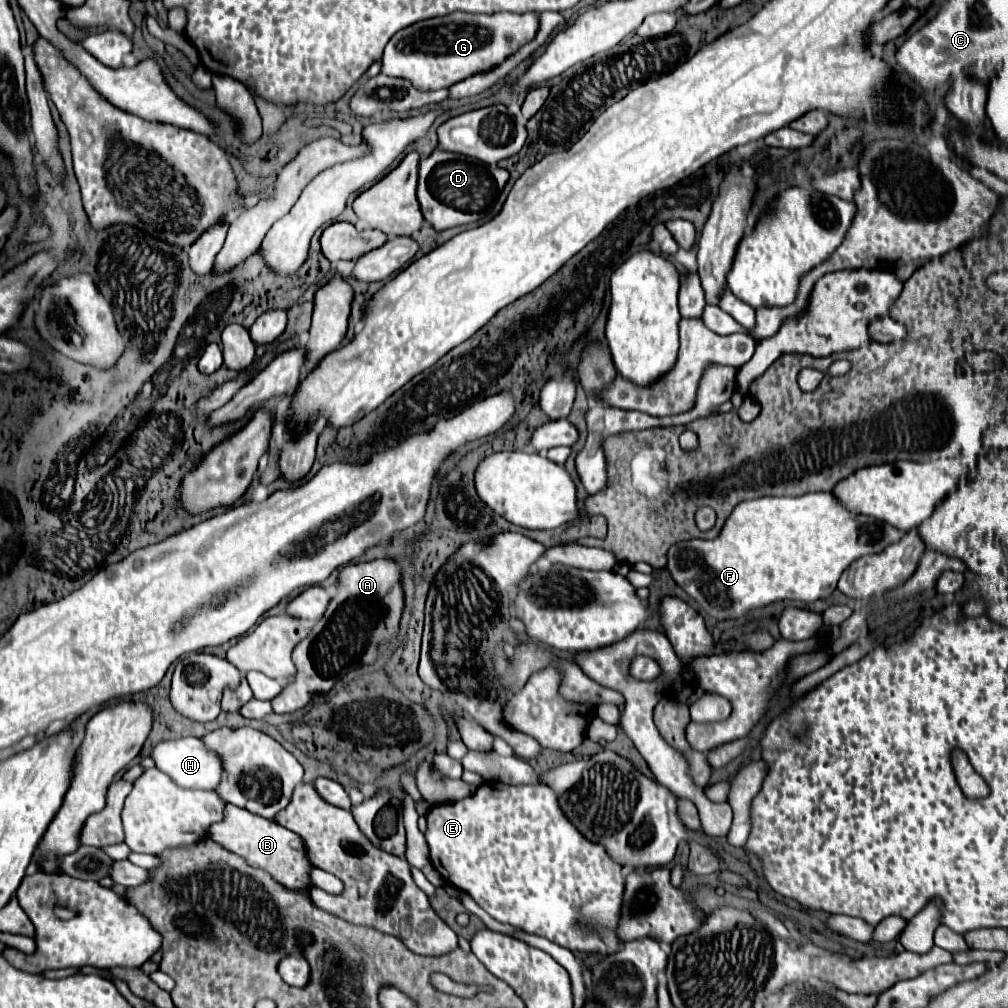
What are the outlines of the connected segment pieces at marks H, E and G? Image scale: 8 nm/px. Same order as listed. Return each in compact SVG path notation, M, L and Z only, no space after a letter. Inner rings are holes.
M181 738L181 740L167 740L153 748L151 758L155 760L157 768L169 774L179 786L183 788L199 788L199 790L215 790L223 776L223 762L219 760L217 752L211 752L201 738Z
M485 782L473 796L433 806L427 812L425 838L431 850L431 864L443 880L471 894L495 920L543 936L571 952L609 956L621 950L623 940L619 940L617 928L625 888L623 866L611 860L601 844L587 840L563 816L553 788L545 784L509 786L503 782Z
M451 12L449 16L437 16L415 22L399 30L385 46L381 72L387 76L407 78L419 90L449 88L455 82L495 68L521 44L529 42L537 32L539 18L535 14L467 14Z

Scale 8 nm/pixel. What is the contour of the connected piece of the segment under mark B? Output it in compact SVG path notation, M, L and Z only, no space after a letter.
M227 804L225 808L225 820L217 822L209 828L211 840L221 844L223 848L243 856L251 866L267 870L275 880L279 880L283 886L291 890L307 890L311 888L311 860L307 856L307 848L299 836L281 824L275 824L275 820L265 820L261 816L255 816L243 808L237 808L233 804Z

